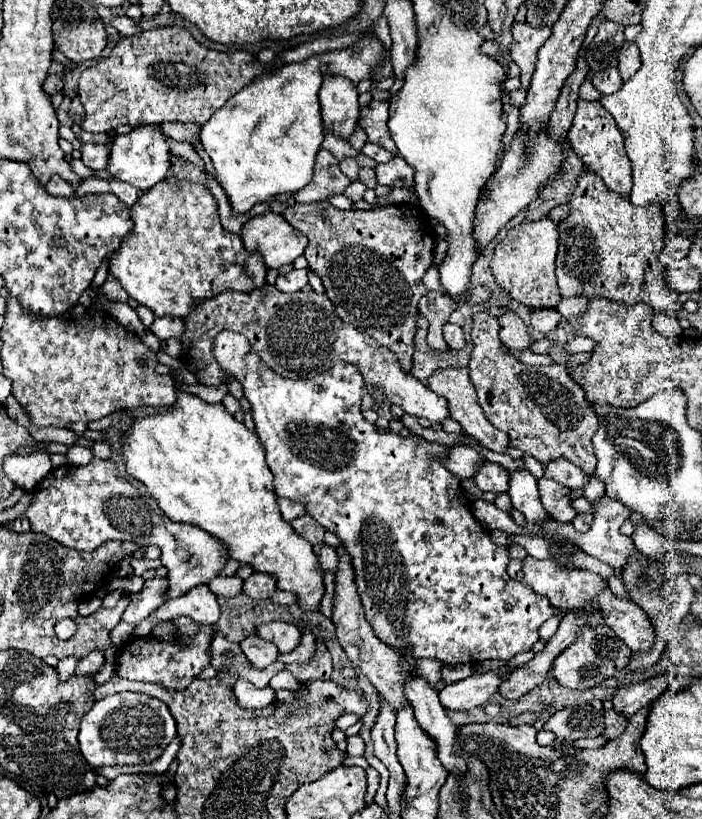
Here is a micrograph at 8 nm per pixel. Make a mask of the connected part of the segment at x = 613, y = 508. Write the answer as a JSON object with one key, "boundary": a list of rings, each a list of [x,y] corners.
{"boundary":[[[603,497],[599,503],[595,503],[595,523],[593,523],[591,531],[587,531],[587,533],[575,531],[572,523],[557,523],[553,519],[547,521],[545,525],[529,525],[527,523],[525,527],[533,535],[539,535],[539,533],[555,535],[557,533],[557,535],[561,535],[561,537],[569,539],[569,541],[575,541],[591,557],[595,557],[595,559],[599,559],[599,561],[603,561],[603,563],[607,563],[607,565],[611,565],[615,569],[625,569],[627,563],[629,563],[629,559],[639,553],[639,549],[635,547],[635,543],[631,541],[631,537],[621,535],[621,531],[619,531],[619,527],[629,519],[629,515],[631,515],[631,511],[625,505],[621,505],[619,501],[611,501],[609,497]]]}

